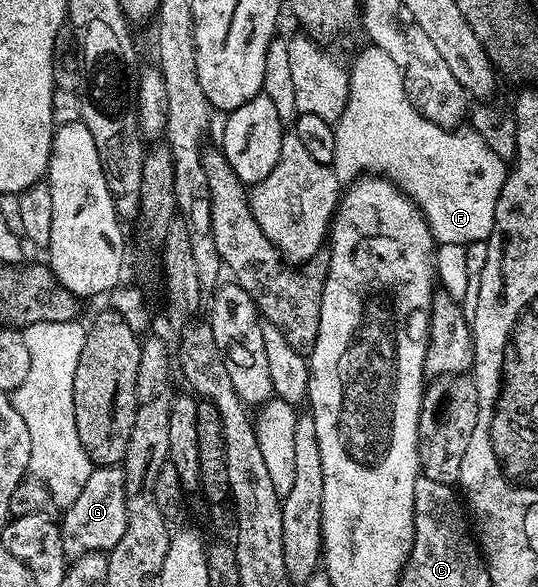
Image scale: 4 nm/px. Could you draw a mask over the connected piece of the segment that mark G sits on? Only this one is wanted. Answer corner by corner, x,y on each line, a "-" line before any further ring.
93,467
90,478
86,478
86,486
82,486
82,494
74,498
70,507
63,509
62,516
64,520
59,521
62,546
69,558
91,552
111,552
118,542
122,542
122,534
126,534
128,511
123,467

